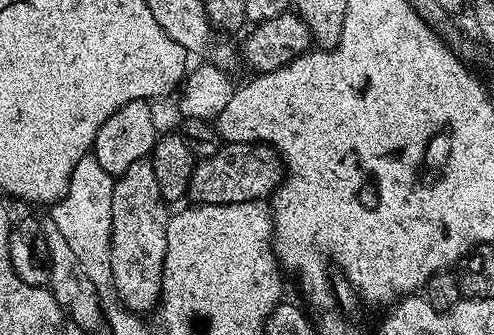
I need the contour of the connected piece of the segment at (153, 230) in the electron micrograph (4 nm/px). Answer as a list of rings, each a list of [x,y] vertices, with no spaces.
[[[147,157],[137,159],[129,171],[115,177],[111,204],[111,283],[114,296],[129,310],[154,310],[162,298],[169,230],[167,209],[168,202],[163,200],[161,187],[157,187],[157,175],[153,175],[153,167]]]

